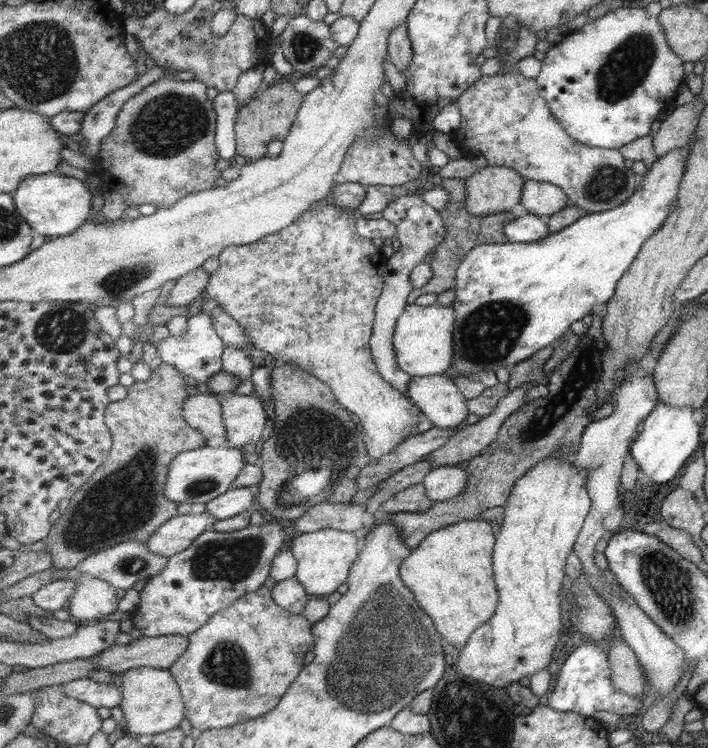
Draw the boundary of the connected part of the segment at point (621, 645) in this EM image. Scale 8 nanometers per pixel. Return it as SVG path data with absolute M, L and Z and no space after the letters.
M619 634L610 639L607 649L610 660L613 688L626 692L628 696L638 696L644 692L645 680L636 654L628 642Z

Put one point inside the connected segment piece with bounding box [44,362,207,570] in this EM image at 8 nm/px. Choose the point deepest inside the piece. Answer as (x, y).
(125, 501)

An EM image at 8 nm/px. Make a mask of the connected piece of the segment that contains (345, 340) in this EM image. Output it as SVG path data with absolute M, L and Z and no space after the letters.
M318 202L305 213L302 213L298 219L294 220L289 227L283 228L277 233L265 236L257 242L250 243L244 246L229 246L226 250L218 256L219 266L218 271L214 271L212 275L209 276L209 281L206 290L206 297L216 300L219 304L219 309L229 314L240 327L246 332L246 337L251 340L251 345L253 349L263 350L268 354L272 355L272 358L278 363L288 363L291 365L299 366L301 369L305 369L307 373L313 374L318 380L325 381L326 384L330 386L336 400L341 403L341 405L348 410L358 415L358 420L362 424L363 432L365 436L366 448L369 449L369 462L374 462L376 459L394 451L394 447L400 445L402 441L408 439L412 436L417 428L418 420L425 415L422 414L421 409L418 408L416 404L410 401L407 394L402 394L398 392L394 386L390 386L384 378L382 378L381 373L377 370L377 363L373 359L372 353L372 336L374 319L377 316L377 306L376 302L380 298L380 294L384 290L385 286L385 275L384 268L386 268L386 256L382 256L382 252L370 242L370 239L363 237L356 226L354 226L354 216L334 206L324 206L324 202Z

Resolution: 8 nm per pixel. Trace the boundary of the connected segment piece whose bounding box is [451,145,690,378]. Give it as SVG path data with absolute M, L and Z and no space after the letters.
M690 145L683 148L676 148L676 150L670 150L668 154L657 158L656 162L652 164L648 172L644 174L644 180L642 184L637 188L637 192L627 200L625 204L615 207L612 211L604 211L597 213L588 213L586 216L576 220L570 226L559 230L558 232L548 234L548 237L540 239L533 243L515 243L506 242L504 244L479 244L474 247L468 255L464 257L464 260L460 263L458 269L456 269L456 299L452 303L452 308L457 314L456 326L454 327L453 348L454 359L452 359L452 368L460 374L460 377L470 378L478 376L481 372L486 370L498 370L502 366L511 367L513 365L522 362L526 358L530 358L538 350L546 348L565 336L566 333L572 330L572 324L581 318L584 318L587 314L591 314L596 304L607 304L610 299L613 298L617 292L618 283L621 282L622 276L629 270L630 266L633 266L634 259L638 254L641 254L642 245L646 242L660 227L666 223L666 219L670 218L670 211L668 206L677 200L678 189L680 189L680 183L682 183L682 175L686 172L686 159L690 158Z

